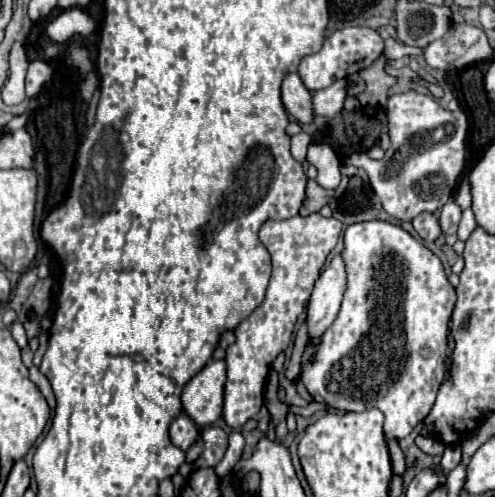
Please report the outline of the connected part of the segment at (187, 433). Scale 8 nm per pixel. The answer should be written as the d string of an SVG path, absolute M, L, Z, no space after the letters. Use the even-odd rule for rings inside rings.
M181 412L173 422L171 422L171 428L169 428L169 434L171 434L171 442L181 448L181 450L187 450L195 440L197 440L197 426L193 424L193 420Z

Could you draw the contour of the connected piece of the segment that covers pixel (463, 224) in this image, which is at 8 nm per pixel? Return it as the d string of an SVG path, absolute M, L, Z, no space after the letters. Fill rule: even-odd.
M465 210L463 212L463 218L459 222L459 230L457 230L457 236L459 240L467 240L469 234L477 228L477 222L475 222L475 216L473 216L473 210Z

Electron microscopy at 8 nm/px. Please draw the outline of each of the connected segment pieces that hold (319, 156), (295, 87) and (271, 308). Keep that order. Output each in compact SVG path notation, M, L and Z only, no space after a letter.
M311 144L307 152L307 162L317 168L317 184L325 189L336 189L341 182L339 160L327 144Z
M287 74L281 84L281 100L285 110L295 116L301 124L313 120L311 112L311 92L303 86L297 74Z
M319 212L311 216L293 216L287 220L267 220L261 226L259 240L271 256L271 280L261 306L233 328L235 342L225 350L227 384L223 418L233 430L239 430L261 410L269 368L279 352L289 346L295 322L303 312L303 306L311 296L313 284L319 278L329 252L335 248L339 234L341 222L335 218L323 218Z

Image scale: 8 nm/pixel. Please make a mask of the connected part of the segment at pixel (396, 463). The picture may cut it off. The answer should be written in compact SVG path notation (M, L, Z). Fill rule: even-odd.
M391 440L391 442L389 442L389 454L391 454L393 472L395 472L395 474L403 474L403 470L405 470L405 454L403 454L403 450L399 448L399 442L397 442L397 440Z

